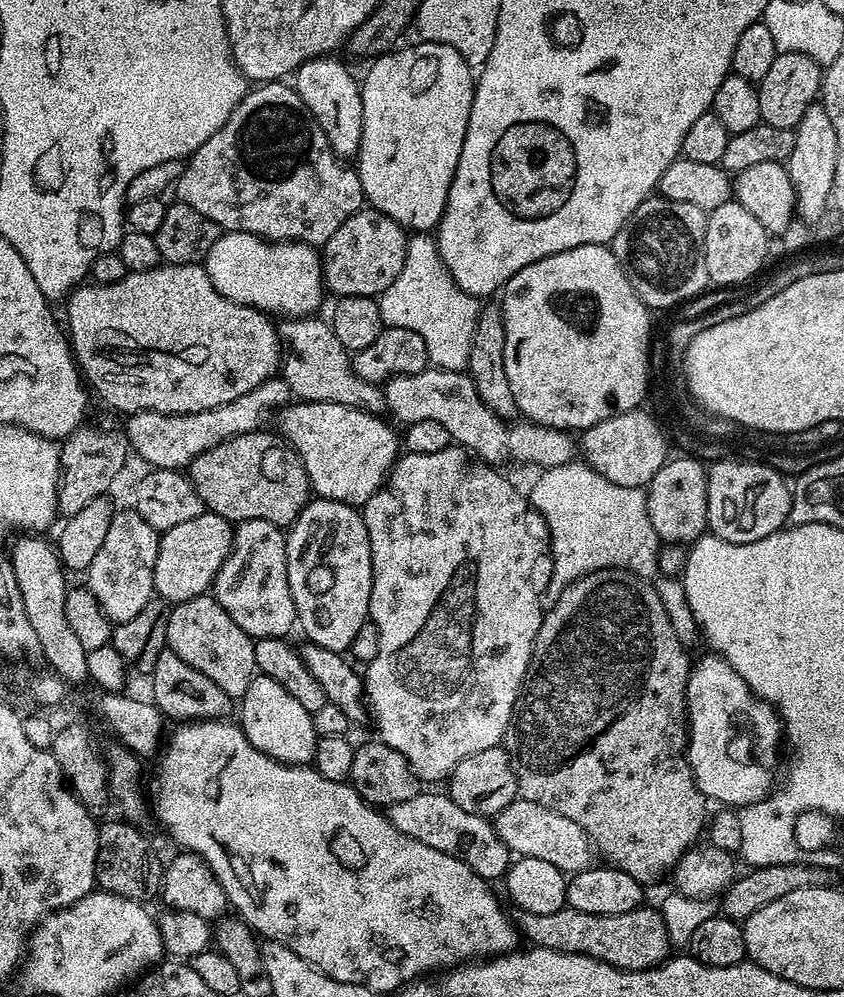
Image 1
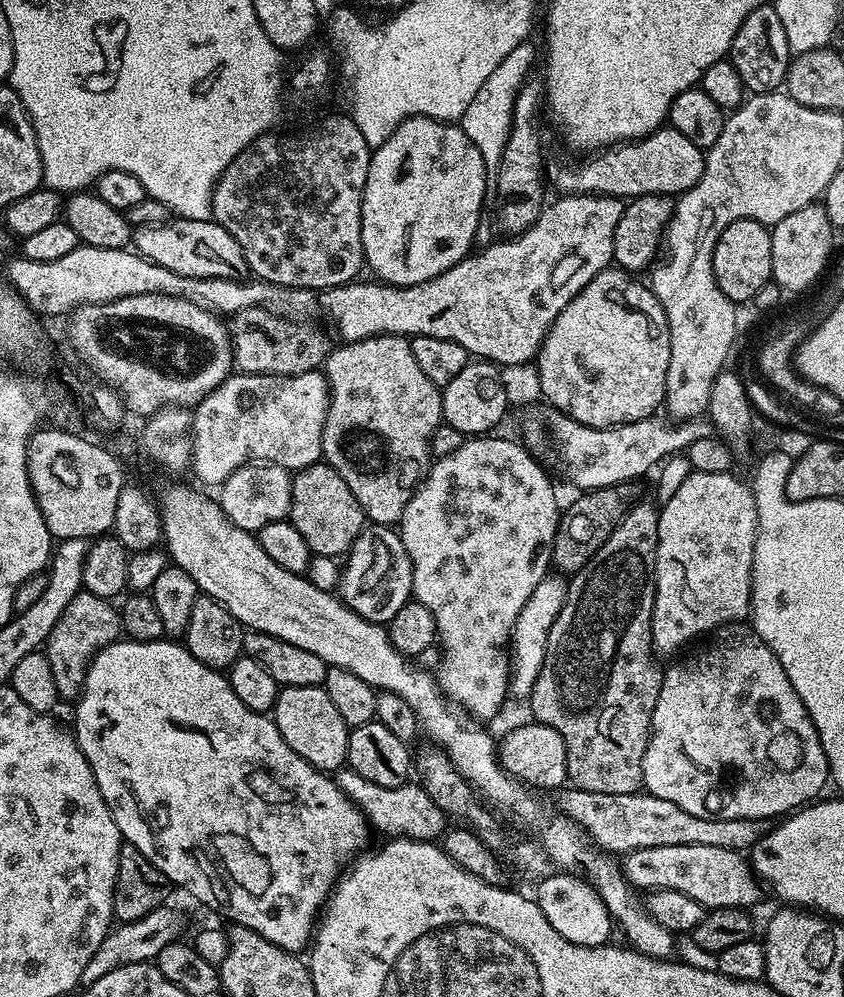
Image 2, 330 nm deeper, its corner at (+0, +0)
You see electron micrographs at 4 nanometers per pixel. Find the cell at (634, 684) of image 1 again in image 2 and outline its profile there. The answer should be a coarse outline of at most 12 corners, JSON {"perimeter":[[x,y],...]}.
{"perimeter":[[655,503],[568,580],[530,695],[568,780],[634,794],[652,661]]}

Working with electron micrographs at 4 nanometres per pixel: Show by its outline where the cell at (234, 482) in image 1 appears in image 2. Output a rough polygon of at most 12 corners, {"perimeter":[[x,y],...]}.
{"perimeter":[[326,462],[293,475],[287,519],[313,556],[343,557],[366,517]]}

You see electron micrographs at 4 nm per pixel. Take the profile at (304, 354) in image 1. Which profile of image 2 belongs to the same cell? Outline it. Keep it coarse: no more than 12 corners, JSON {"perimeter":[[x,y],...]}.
{"perimeter":[[169,218],[132,233],[174,274],[243,280],[242,246],[215,220]]}

